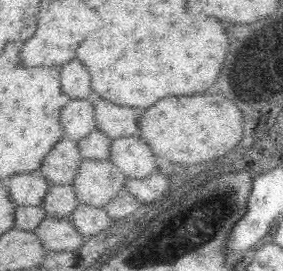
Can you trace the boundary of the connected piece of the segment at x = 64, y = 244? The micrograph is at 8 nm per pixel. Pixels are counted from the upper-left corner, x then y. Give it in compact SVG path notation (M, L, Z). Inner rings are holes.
M44 217L33 230L46 251L73 251L82 243L82 237L67 219Z

